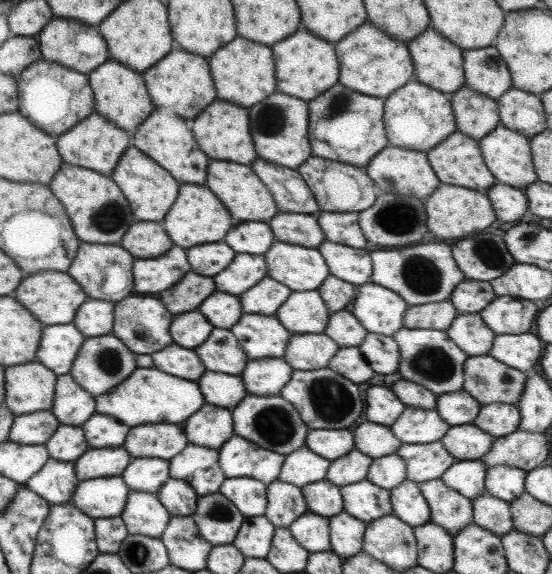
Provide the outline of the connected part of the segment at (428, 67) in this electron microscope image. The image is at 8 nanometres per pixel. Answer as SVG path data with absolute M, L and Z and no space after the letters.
M429 27L406 42L413 66L413 79L449 96L464 86L463 50Z

